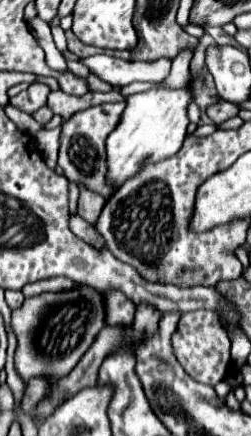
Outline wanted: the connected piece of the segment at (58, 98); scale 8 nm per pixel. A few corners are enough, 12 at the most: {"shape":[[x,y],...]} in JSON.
{"shape":[[51,91],[49,109],[63,119],[73,113],[125,101],[119,91],[85,93],[81,97]]}

